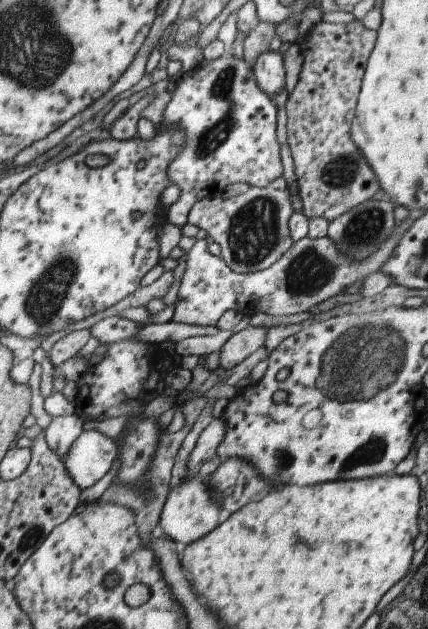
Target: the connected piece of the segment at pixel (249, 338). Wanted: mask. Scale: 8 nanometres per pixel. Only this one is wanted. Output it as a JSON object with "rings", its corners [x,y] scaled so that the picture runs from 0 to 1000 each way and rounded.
{"rings":[[[582,517],[572,525],[549,529],[512,558],[516,566],[512,591],[542,588],[554,580],[565,580],[570,571],[617,547],[624,525],[624,521]]]}

